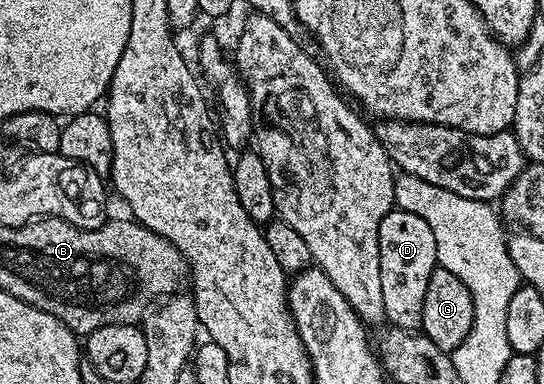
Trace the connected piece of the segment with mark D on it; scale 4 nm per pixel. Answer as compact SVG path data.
M392 210L380 222L380 287L384 293L386 320L393 327L418 330L422 327L424 294L428 278L439 267L432 229L416 213Z

